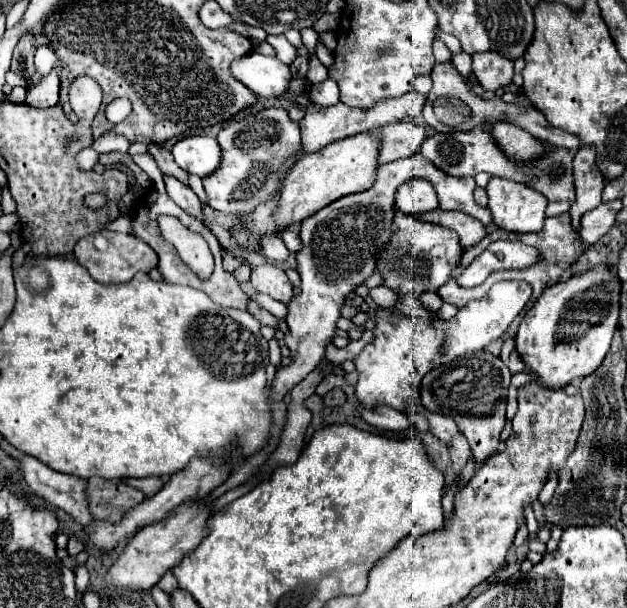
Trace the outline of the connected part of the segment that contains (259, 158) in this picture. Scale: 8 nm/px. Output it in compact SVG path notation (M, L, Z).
M277 107L261 109L239 121L231 121L217 133L217 141L221 145L221 165L217 167L217 173L203 177L203 187L207 205L223 213L249 211L265 201L267 195L277 189L281 163L301 149L297 123L291 121L285 109Z

